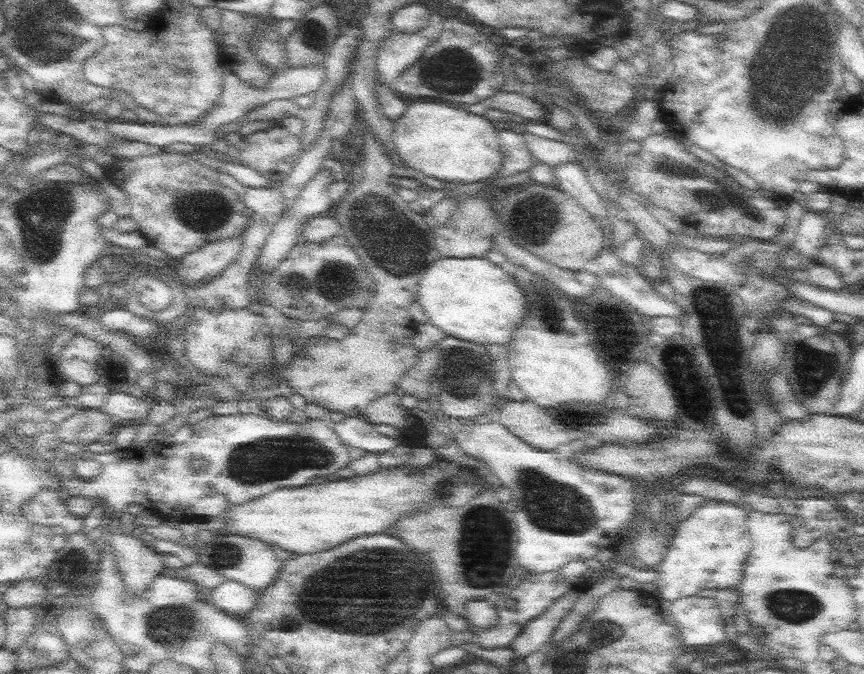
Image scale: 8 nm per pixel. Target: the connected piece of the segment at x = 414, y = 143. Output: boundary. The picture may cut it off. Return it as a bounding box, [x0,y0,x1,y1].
[393,101,503,184]

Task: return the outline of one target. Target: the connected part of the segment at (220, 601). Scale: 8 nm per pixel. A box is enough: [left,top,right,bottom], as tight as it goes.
[207,579,261,617]

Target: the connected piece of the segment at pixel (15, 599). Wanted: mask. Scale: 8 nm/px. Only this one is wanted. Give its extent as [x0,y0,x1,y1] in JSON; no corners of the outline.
[3,579,49,608]

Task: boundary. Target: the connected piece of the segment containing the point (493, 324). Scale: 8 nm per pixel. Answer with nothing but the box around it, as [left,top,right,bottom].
[417,258,527,345]

